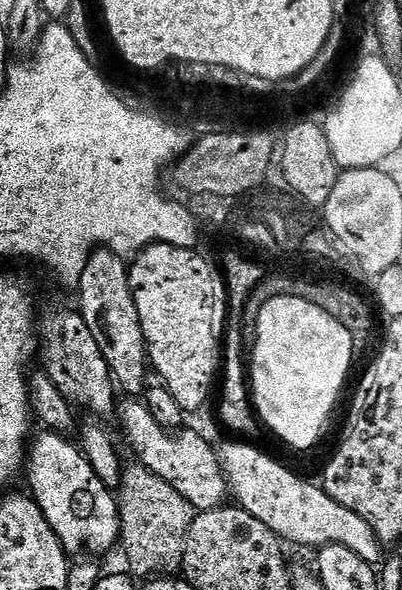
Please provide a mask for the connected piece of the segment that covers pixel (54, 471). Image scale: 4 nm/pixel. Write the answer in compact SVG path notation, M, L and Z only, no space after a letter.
M41 433L39 438L36 436L30 442L25 457L25 477L27 473L27 481L31 484L30 496L41 507L49 527L53 527L57 539L63 544L63 549L69 555L99 555L95 553L103 553L114 545L116 548L119 541L119 502L116 494L107 489L101 479L97 479L97 471L93 471L89 459L74 440L65 438L60 433Z

